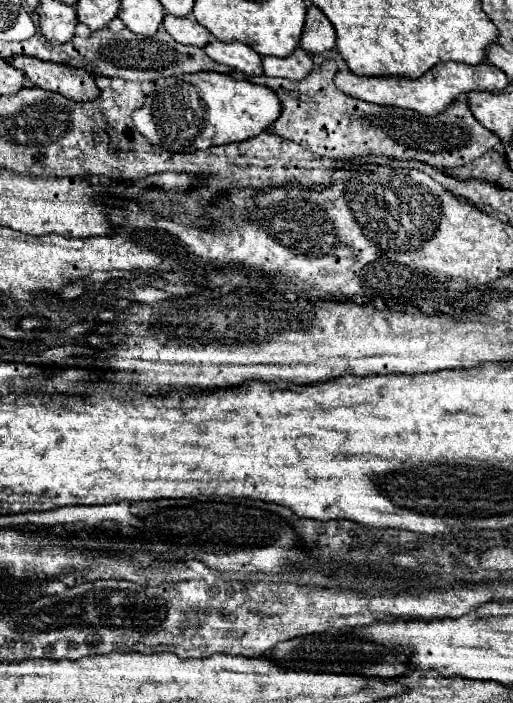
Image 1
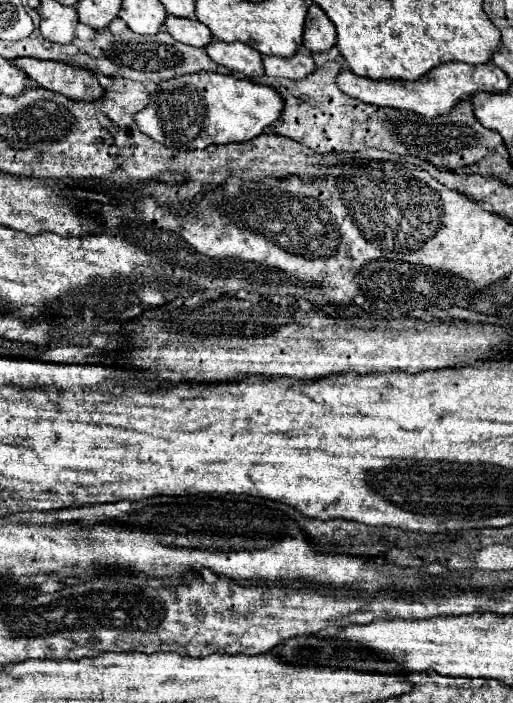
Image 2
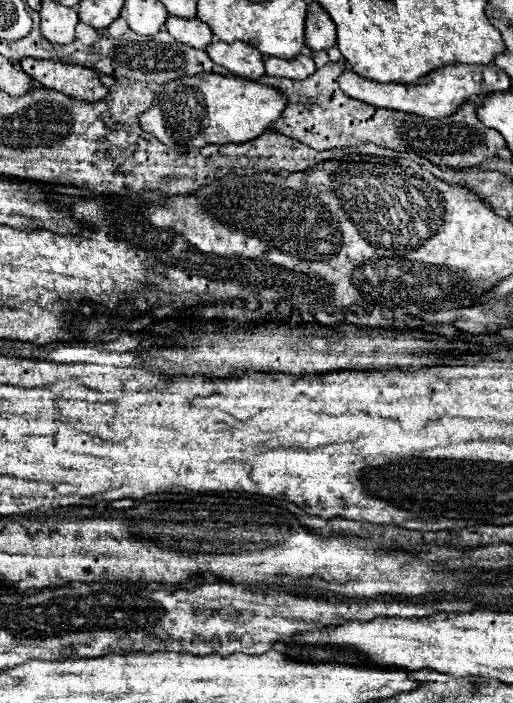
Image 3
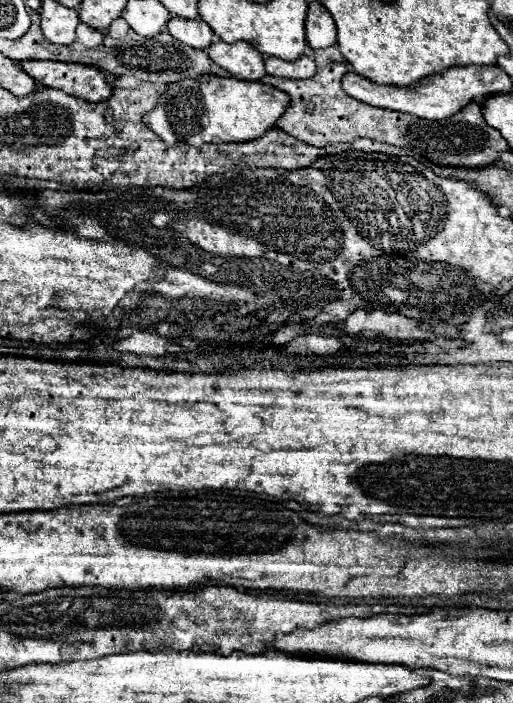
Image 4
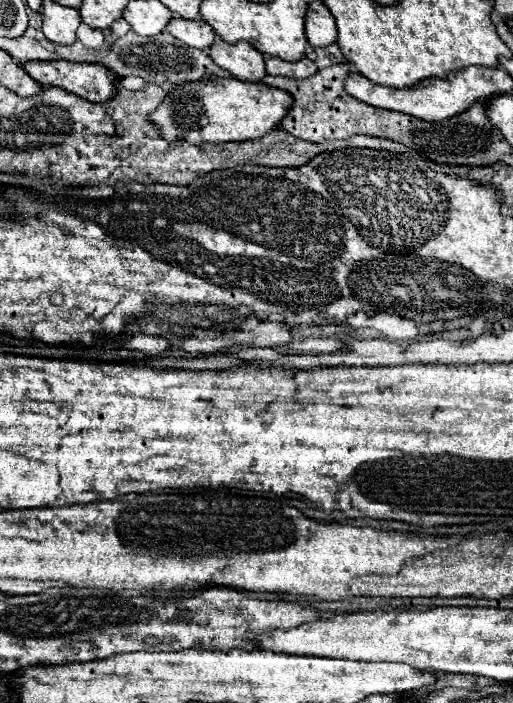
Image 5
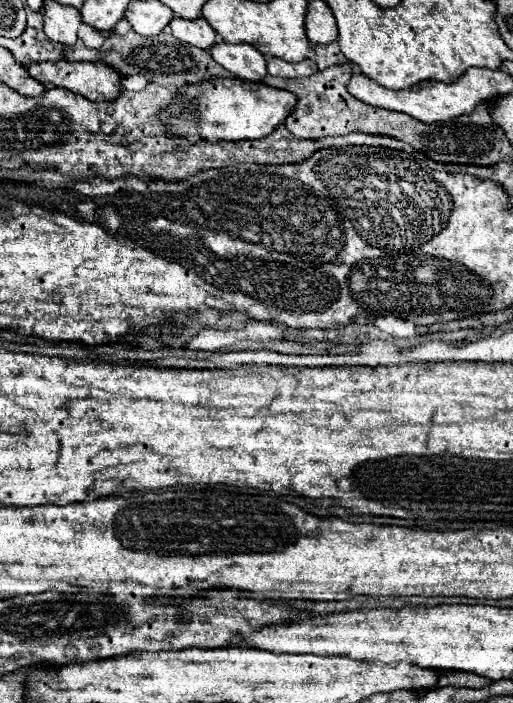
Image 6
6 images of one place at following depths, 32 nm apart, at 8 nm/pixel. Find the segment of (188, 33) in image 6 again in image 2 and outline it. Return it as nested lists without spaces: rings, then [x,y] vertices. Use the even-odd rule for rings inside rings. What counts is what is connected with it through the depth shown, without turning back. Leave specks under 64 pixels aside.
[[[166,16],[164,26],[166,26],[168,34],[174,36],[182,44],[190,44],[190,46],[196,46],[196,48],[202,46],[204,48],[204,46],[208,46],[212,42],[212,34],[198,20]]]

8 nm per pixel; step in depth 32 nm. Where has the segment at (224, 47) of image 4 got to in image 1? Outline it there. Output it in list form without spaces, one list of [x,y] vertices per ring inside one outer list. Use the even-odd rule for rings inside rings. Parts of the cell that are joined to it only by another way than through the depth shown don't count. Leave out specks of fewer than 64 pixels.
[[[210,42],[204,52],[220,64],[226,64],[246,76],[260,76],[262,74],[262,58],[252,52],[246,44],[240,42]]]

